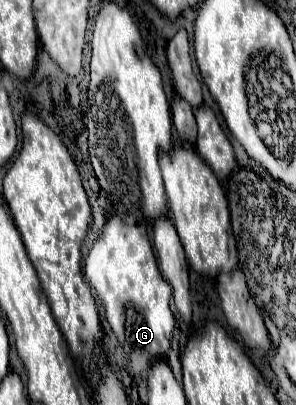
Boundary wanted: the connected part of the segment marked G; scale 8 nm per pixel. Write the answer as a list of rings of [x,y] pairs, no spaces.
[[[108,217],[102,237],[94,243],[84,259],[84,275],[104,303],[106,321],[126,351],[132,373],[146,379],[152,363],[168,355],[176,325],[176,317],[170,311],[172,289],[160,275],[146,231],[118,225],[114,217]]]

